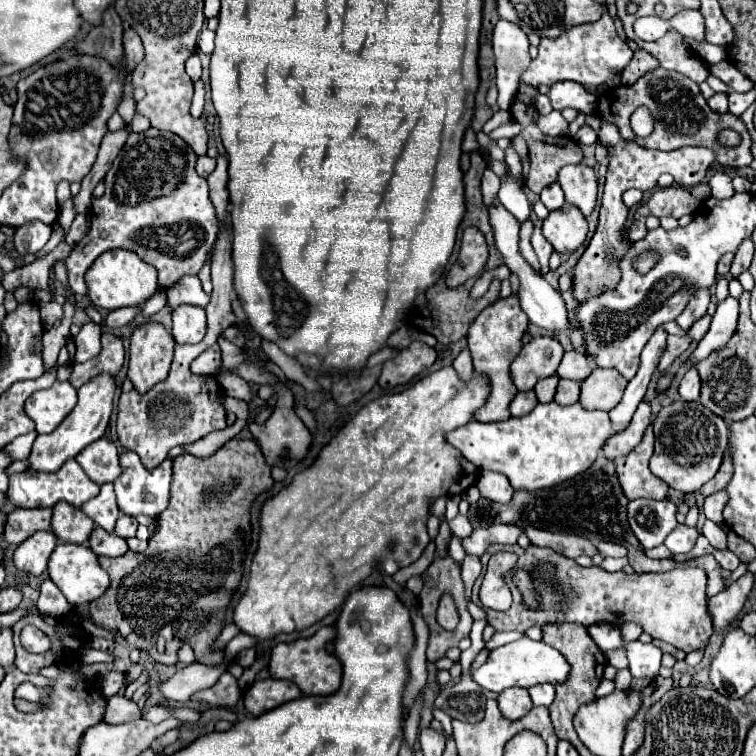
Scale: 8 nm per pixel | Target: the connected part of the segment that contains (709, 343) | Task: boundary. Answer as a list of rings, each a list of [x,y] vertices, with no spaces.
[[[727,297],[725,301],[717,303],[717,311],[711,319],[711,327],[705,333],[705,337],[699,341],[697,349],[689,355],[689,363],[695,365],[709,351],[717,351],[717,347],[723,347],[729,341],[729,335],[733,335],[733,327],[737,327],[737,315],[739,315],[739,301],[733,297]]]

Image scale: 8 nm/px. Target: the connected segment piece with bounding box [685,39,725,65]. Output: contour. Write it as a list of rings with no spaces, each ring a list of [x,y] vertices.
[[[685,39],[685,43],[687,43],[687,47],[693,47],[693,51],[697,51],[711,65],[725,59],[725,47],[715,47],[709,43],[697,43],[693,39]]]

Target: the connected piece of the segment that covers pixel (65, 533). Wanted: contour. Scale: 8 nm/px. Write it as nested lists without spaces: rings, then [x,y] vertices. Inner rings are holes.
[[[65,501],[53,507],[51,529],[65,543],[85,543],[93,531],[95,523],[79,509]]]

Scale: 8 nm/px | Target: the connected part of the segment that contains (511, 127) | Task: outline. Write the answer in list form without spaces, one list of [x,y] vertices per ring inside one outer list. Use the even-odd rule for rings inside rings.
[[[505,123],[505,125],[501,125],[501,127],[497,127],[497,129],[493,129],[491,133],[489,133],[489,139],[493,139],[493,141],[497,141],[499,137],[509,137],[509,139],[513,139],[515,135],[519,135],[521,133],[521,125],[519,123]]]

